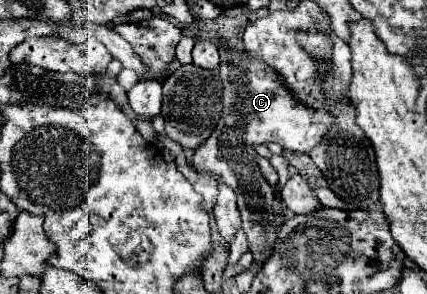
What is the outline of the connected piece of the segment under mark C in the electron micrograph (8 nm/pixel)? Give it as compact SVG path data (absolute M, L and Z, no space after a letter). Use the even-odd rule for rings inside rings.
M230 51L230 63L220 67L220 79L224 85L222 119L216 125L216 131L212 131L212 135L196 149L194 167L198 171L210 171L210 175L216 175L234 187L238 193L242 229L246 231L250 251L254 253L254 261L264 263L270 257L276 241L276 231L270 225L274 221L274 193L256 165L254 145L274 141L288 151L308 153L324 139L326 131L334 127L336 117L332 113L296 103L278 73L262 61L248 59L244 51Z

